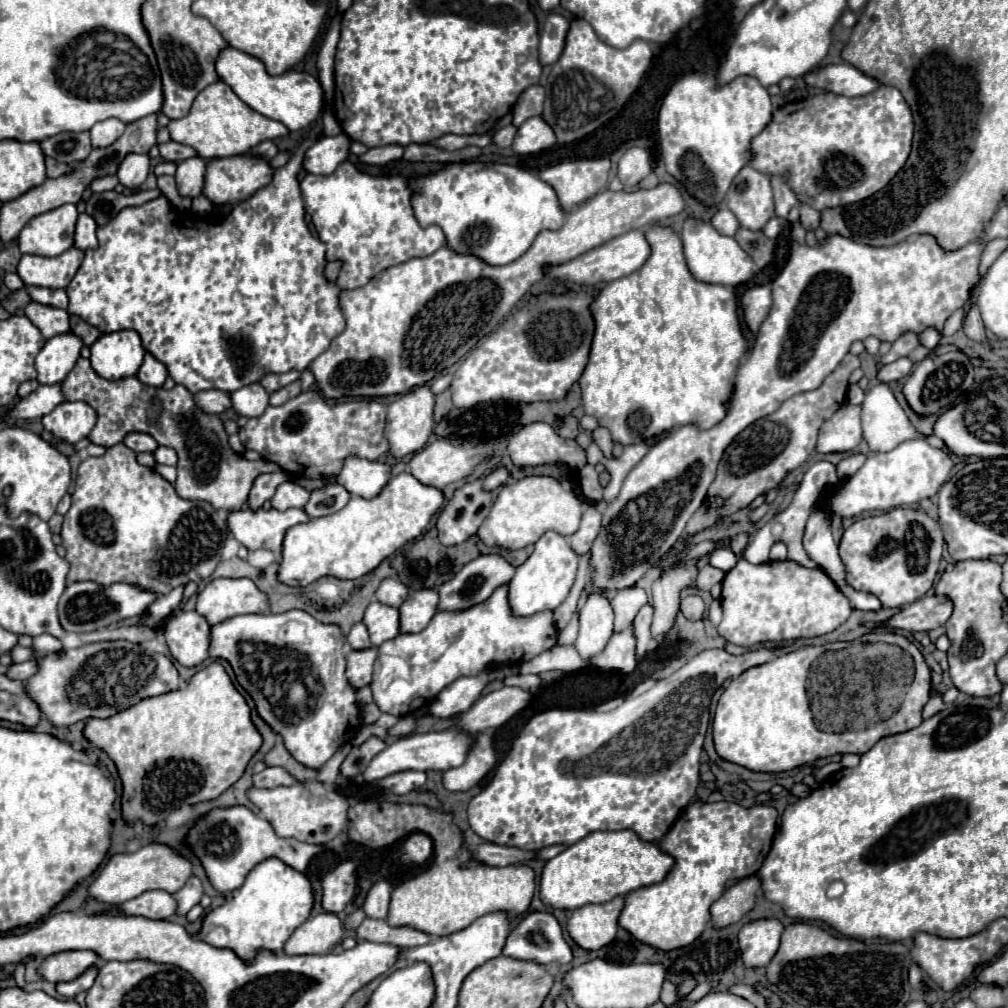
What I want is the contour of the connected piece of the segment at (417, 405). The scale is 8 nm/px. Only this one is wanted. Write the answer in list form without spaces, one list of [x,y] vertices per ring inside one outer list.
[[[428,385],[416,387],[404,395],[400,395],[396,401],[392,401],[388,405],[388,413],[386,413],[386,427],[384,427],[384,437],[390,443],[390,453],[394,457],[406,457],[406,455],[414,455],[416,451],[420,451],[426,443],[428,437],[432,433],[434,427],[434,417],[432,417],[432,409],[434,409],[434,393],[430,391]]]

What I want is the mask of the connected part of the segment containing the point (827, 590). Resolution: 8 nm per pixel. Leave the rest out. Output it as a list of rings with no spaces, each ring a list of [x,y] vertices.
[[[742,559],[726,573],[720,603],[724,615],[718,625],[718,635],[742,647],[820,637],[840,627],[852,613],[848,599],[822,569],[808,569],[790,559],[762,565],[752,565]]]

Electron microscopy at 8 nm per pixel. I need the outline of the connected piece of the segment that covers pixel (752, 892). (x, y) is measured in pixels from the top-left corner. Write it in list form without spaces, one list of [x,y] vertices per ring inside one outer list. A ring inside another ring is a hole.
[[[752,875],[748,879],[738,881],[732,885],[718,901],[710,907],[710,923],[714,929],[722,929],[726,925],[738,923],[756,903],[756,891],[758,891],[758,877]]]

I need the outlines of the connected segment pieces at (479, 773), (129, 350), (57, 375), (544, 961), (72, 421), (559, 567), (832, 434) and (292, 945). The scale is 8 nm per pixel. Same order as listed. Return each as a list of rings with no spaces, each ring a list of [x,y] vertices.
[[[488,733],[474,735],[466,761],[460,767],[444,771],[444,787],[448,791],[468,791],[478,785],[486,773],[490,773],[498,763],[492,737]]]
[[[116,331],[102,335],[90,353],[94,371],[108,381],[118,381],[138,373],[146,351],[136,331]]]
[[[64,333],[48,339],[34,361],[38,373],[36,381],[40,385],[62,383],[62,379],[66,379],[76,359],[80,357],[80,349],[82,341],[74,333]]]
[[[530,913],[508,935],[504,955],[538,965],[568,965],[572,949],[564,941],[562,927],[550,913]]]
[[[60,403],[52,413],[42,417],[42,425],[54,437],[66,443],[78,443],[96,425],[96,411],[88,403]]]
[[[548,531],[538,539],[534,545],[534,553],[526,559],[524,565],[516,569],[516,575],[508,583],[508,603],[510,611],[516,617],[530,617],[542,611],[554,611],[568,595],[570,587],[574,585],[578,569],[578,555],[572,551],[566,537]]]
[[[842,405],[818,431],[818,453],[842,453],[854,451],[862,441],[860,427],[860,407],[858,405]]]
[[[320,913],[302,923],[286,941],[286,955],[318,955],[328,953],[342,941],[344,925],[334,913]]]

